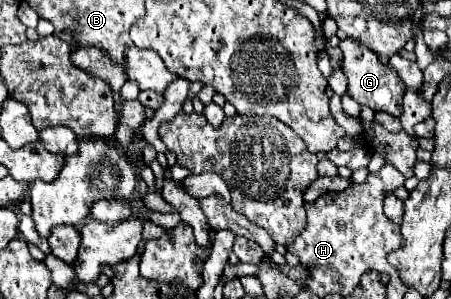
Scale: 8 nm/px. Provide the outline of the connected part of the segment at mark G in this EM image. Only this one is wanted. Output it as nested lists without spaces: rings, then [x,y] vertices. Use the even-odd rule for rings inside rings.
[[[345,38],[339,44],[341,52],[343,52],[343,62],[341,62],[341,70],[349,80],[349,90],[347,94],[359,102],[361,106],[369,106],[375,112],[387,112],[391,116],[401,116],[403,114],[403,94],[405,94],[405,84],[401,82],[399,74],[391,68],[391,66],[383,66],[375,54],[371,54],[371,50],[367,50],[365,46],[357,44],[351,38]]]

